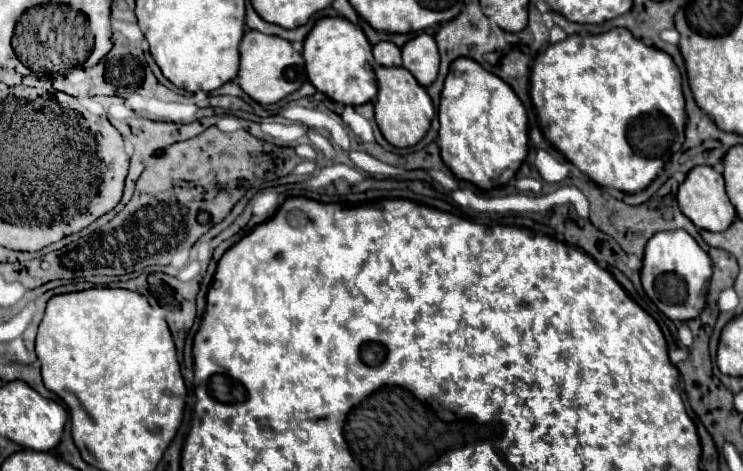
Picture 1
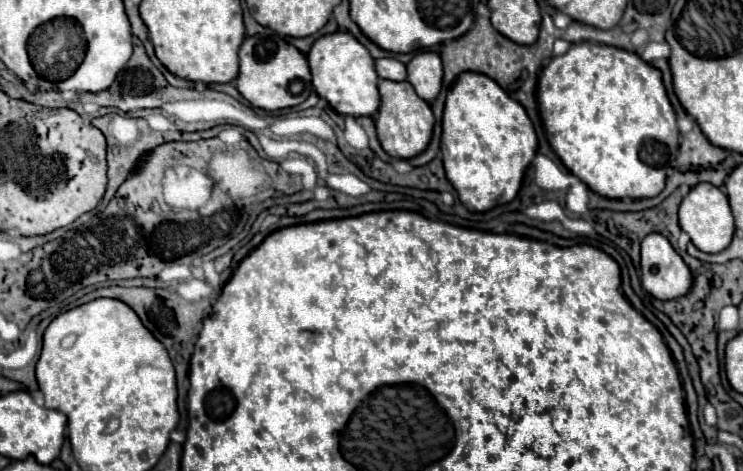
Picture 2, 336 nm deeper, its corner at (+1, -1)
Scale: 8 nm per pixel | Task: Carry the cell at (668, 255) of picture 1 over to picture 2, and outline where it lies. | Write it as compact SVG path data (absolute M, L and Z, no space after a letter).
M660 233L642 239L642 287L660 301L684 297L694 287L690 267Z

